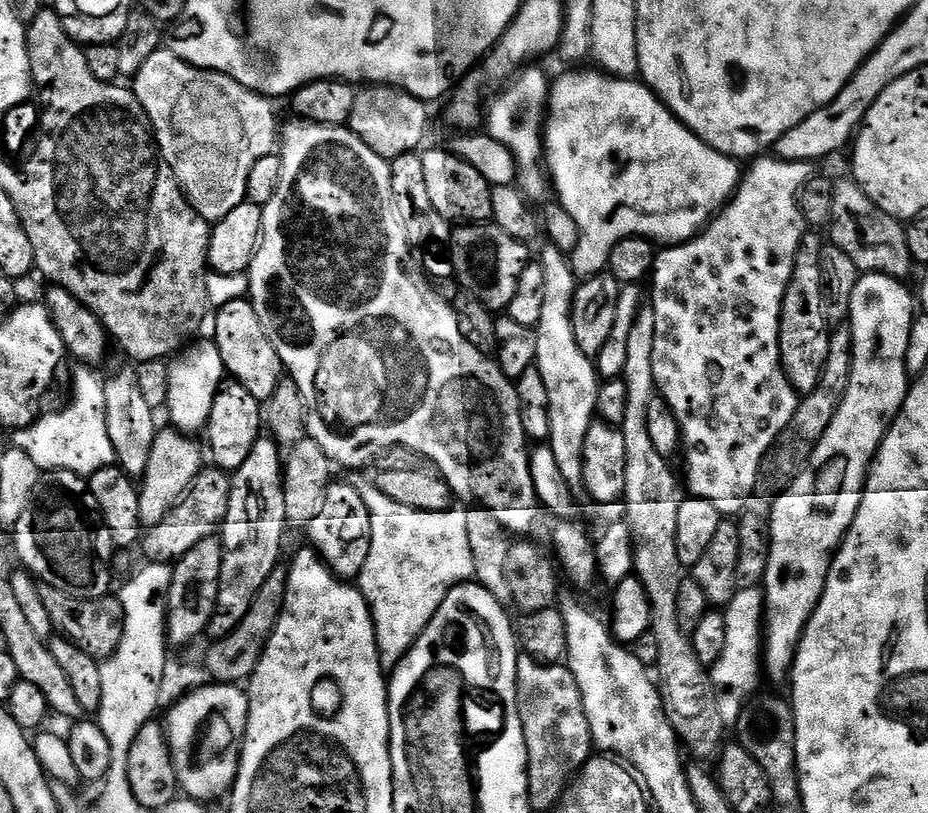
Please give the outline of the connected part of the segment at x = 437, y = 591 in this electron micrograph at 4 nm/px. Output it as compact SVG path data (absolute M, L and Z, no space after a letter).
M364 474L353 475L356 477L351 477L350 483L356 487L358 494L362 494L362 502L366 502L366 510L370 510L370 530L372 531L372 537L370 538L370 558L366 562L366 566L360 571L358 587L360 593L366 598L368 607L372 609L372 621L376 624L376 641L378 642L380 667L385 670L391 670L396 668L402 657L412 649L414 642L422 634L422 630L426 630L430 618L434 618L434 614L442 606L448 589L473 579L474 558L470 558L470 537L466 534L466 511L463 507L453 506L444 512L423 512L417 508L402 506L402 502L394 502L390 498L386 498L386 494L382 494L382 490L377 488L369 477L367 480L366 477L360 475Z

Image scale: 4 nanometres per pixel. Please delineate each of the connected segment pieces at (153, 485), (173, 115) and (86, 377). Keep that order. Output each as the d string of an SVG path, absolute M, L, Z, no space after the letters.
M171 426L161 427L154 438L154 446L150 446L150 462L146 462L146 470L139 481L140 501L138 502L138 514L140 523L145 529L158 526L170 510L179 504L185 496L192 483L196 481L197 474L205 467L206 456L195 444L191 435L185 434Z
M164 46L146 59L142 70L138 70L134 77L134 91L152 124L161 157L170 170L174 170L184 197L203 220L215 222L226 218L234 206L248 200L250 170L254 170L254 162L273 155L278 148L278 124L276 128L276 112L272 109L271 99L251 92L226 74L195 68Z
M80 366L72 380L72 401L61 412L41 415L28 428L21 428L15 433L15 447L21 448L44 472L73 472L82 477L93 476L98 470L110 468L116 464L114 446L106 430L106 394L104 380L96 377L91 367Z

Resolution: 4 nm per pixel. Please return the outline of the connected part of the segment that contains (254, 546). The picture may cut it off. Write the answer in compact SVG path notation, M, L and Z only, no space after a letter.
M261 435L258 442L254 442L254 450L250 450L246 462L238 466L231 473L232 485L230 486L230 506L226 510L224 523L218 529L220 545L224 547L222 554L222 578L218 586L218 602L214 614L208 623L207 635L212 640L221 640L230 630L246 618L246 614L253 604L258 590L262 590L262 582L270 578L272 571L281 563L280 547L284 544L284 528L289 527L286 518L286 494L284 493L284 460L282 449L271 436Z

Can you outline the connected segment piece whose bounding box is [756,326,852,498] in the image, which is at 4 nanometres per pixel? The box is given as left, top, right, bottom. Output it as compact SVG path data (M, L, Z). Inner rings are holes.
M840 326L828 337L828 357L818 386L814 386L814 390L807 393L797 403L794 418L790 418L790 422L781 430L778 438L774 438L770 450L766 450L766 454L758 466L756 492L759 495L775 498L781 492L785 492L800 477L801 470L806 467L808 459L814 454L826 426L830 426L830 422L834 418L836 407L842 402L842 398L846 394L851 369L852 330L851 327Z

